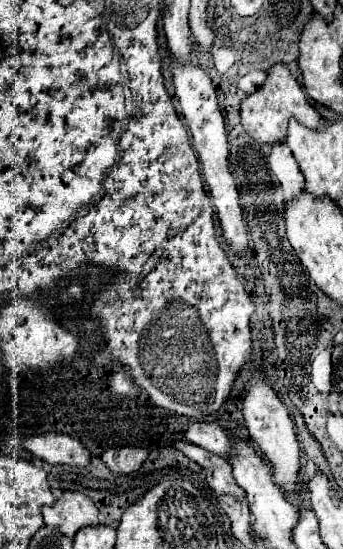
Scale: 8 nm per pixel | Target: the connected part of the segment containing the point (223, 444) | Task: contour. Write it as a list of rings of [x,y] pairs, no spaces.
[[[191,423],[185,431],[185,439],[221,457],[229,457],[235,453],[229,433],[219,423]]]

